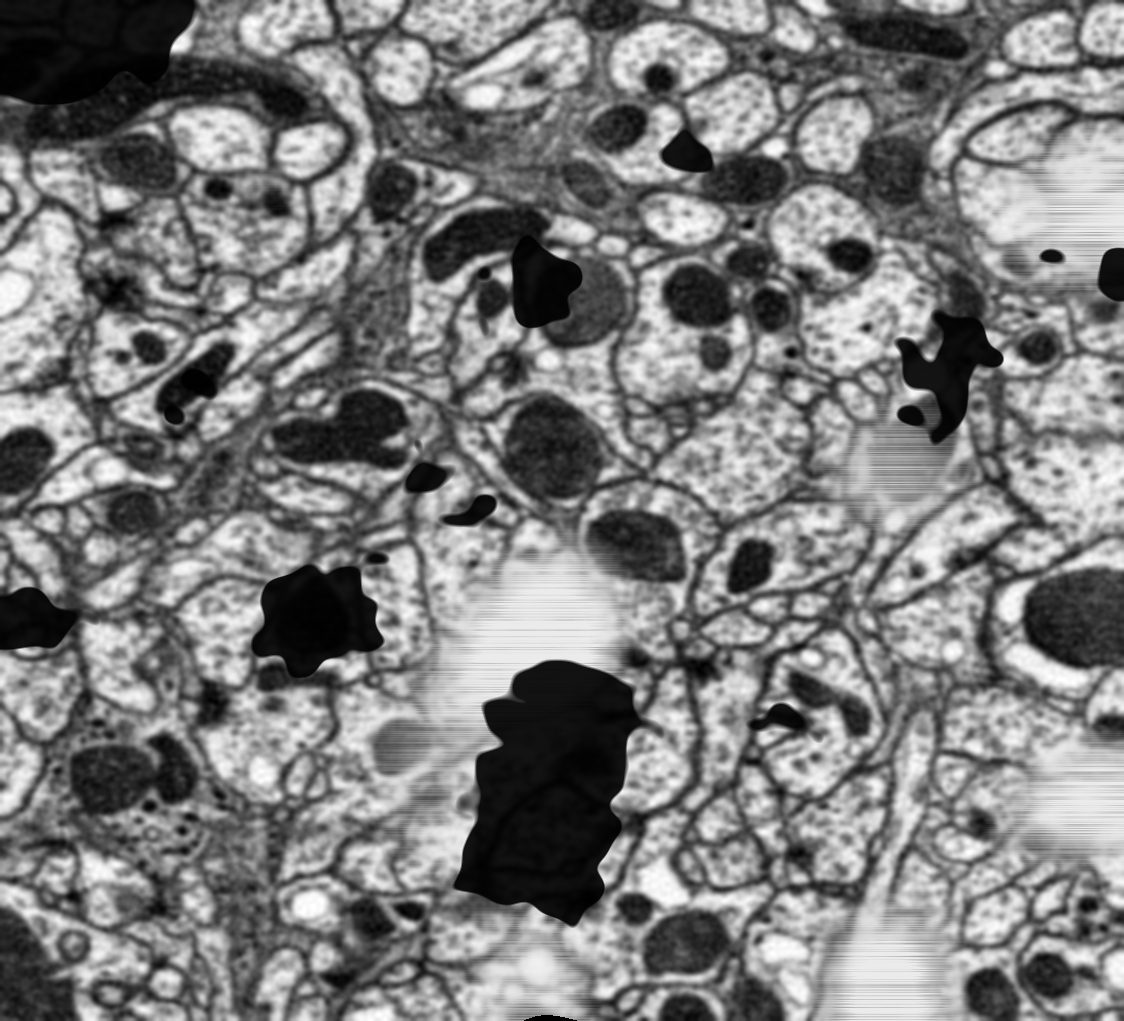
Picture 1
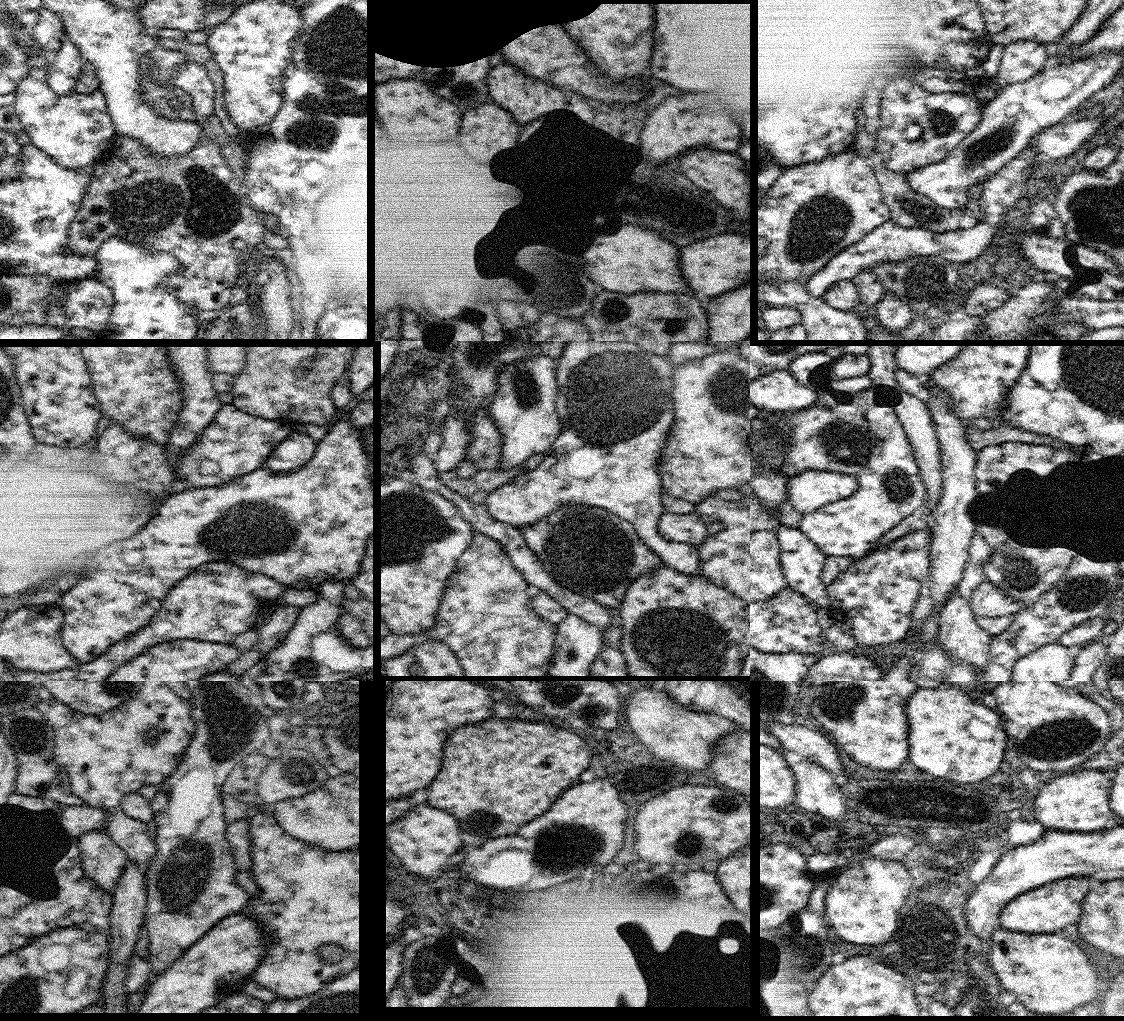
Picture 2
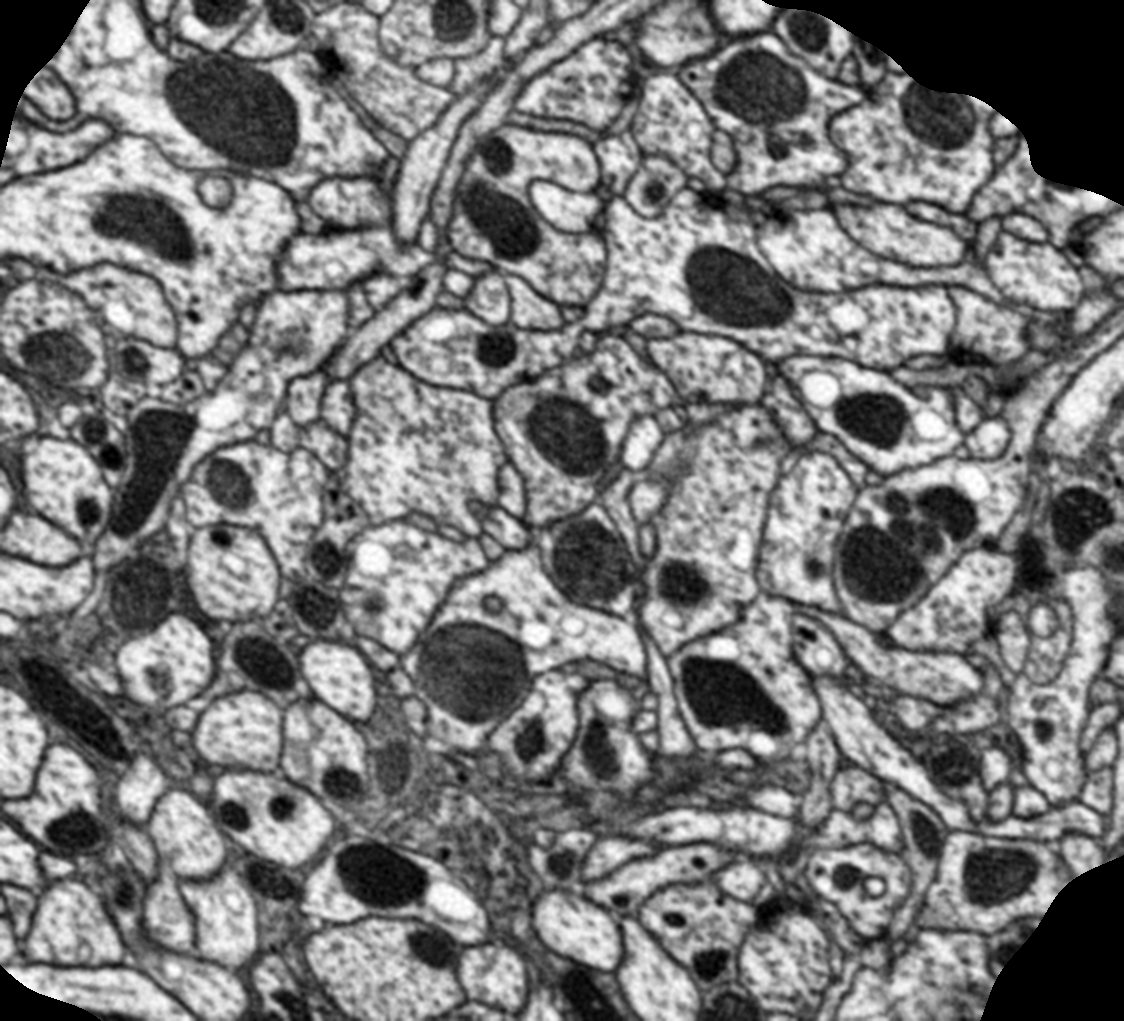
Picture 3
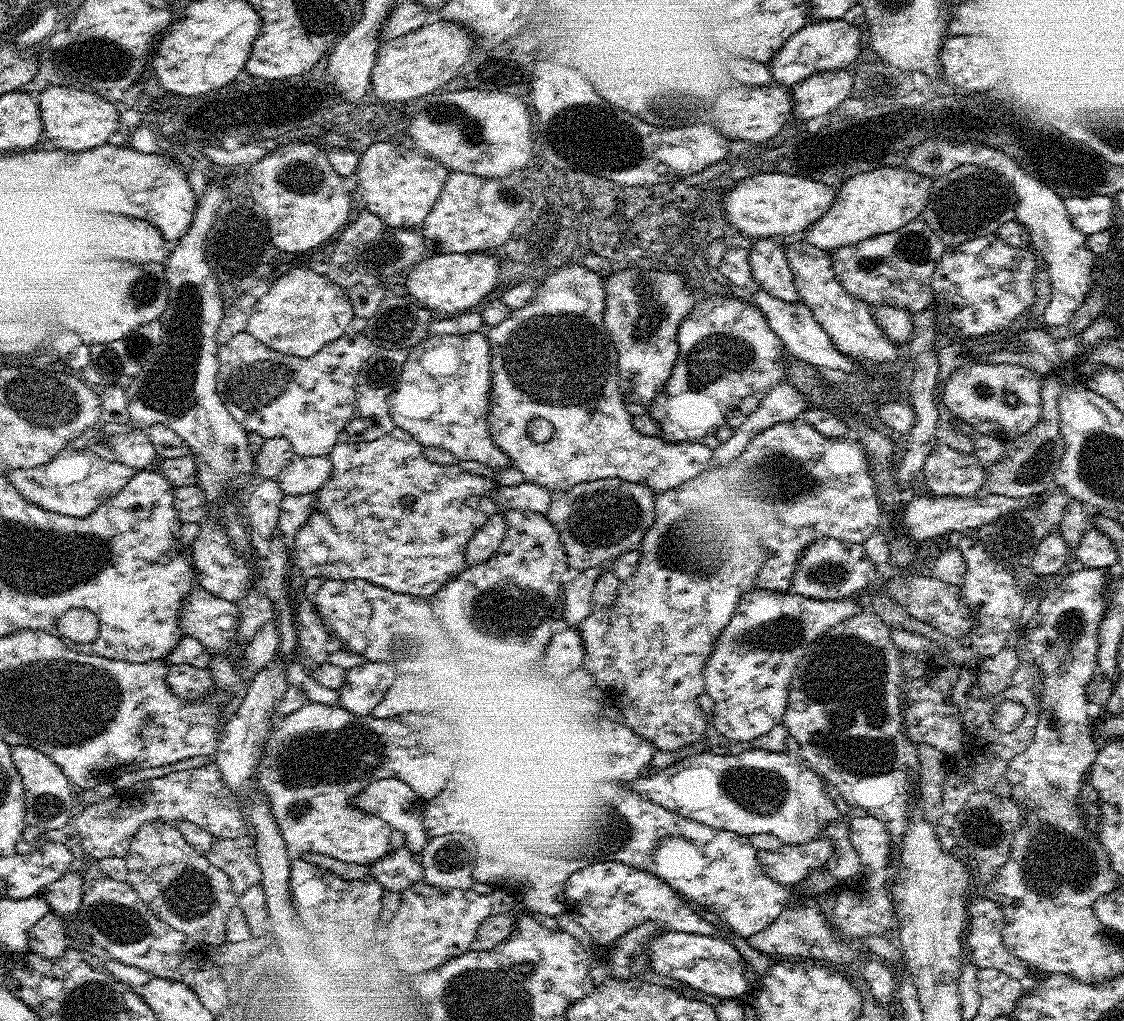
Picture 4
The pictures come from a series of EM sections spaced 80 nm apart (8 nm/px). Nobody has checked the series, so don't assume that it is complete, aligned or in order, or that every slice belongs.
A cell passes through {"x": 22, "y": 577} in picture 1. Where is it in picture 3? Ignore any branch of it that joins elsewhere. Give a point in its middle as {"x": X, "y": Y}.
{"x": 1103, "y": 753}

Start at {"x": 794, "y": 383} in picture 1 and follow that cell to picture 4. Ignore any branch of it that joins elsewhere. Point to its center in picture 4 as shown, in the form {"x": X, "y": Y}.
{"x": 305, "y": 475}

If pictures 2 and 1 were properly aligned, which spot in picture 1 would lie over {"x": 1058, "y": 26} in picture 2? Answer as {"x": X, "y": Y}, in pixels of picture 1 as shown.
{"x": 274, "y": 255}

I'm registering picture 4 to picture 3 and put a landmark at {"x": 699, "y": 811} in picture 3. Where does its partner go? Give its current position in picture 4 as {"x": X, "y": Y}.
{"x": 826, "y": 367}

